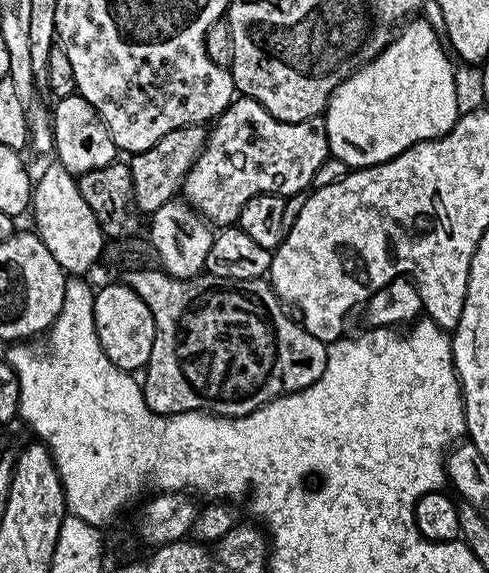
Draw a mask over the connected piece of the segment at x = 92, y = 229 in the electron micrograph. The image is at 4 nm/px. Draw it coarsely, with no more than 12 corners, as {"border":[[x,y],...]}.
{"border":[[52,160],[35,179],[35,233],[85,275],[106,237],[77,179]]}

